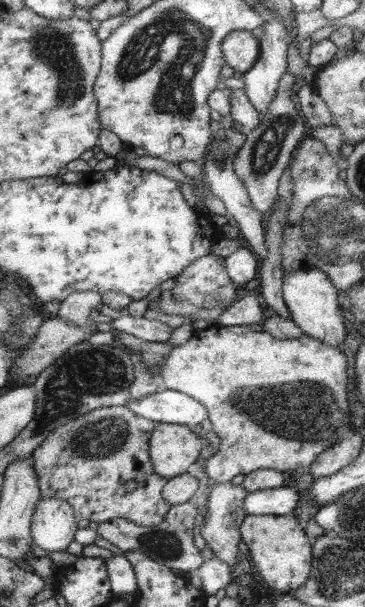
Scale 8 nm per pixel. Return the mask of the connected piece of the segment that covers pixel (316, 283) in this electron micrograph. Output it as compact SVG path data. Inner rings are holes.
M308 267L297 271L287 271L284 274L284 280L285 302L292 312L292 320L302 328L305 335L322 340L322 342L337 348L344 347L344 339L346 339L348 331L346 331L346 325L342 323L342 319L338 317L340 290L334 285L326 271Z

